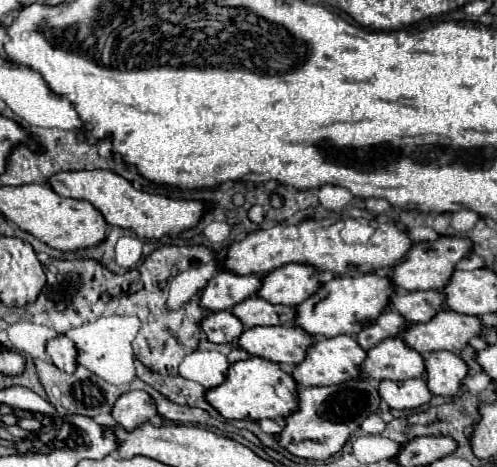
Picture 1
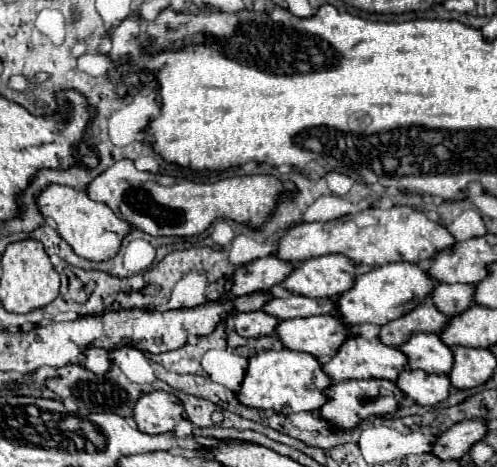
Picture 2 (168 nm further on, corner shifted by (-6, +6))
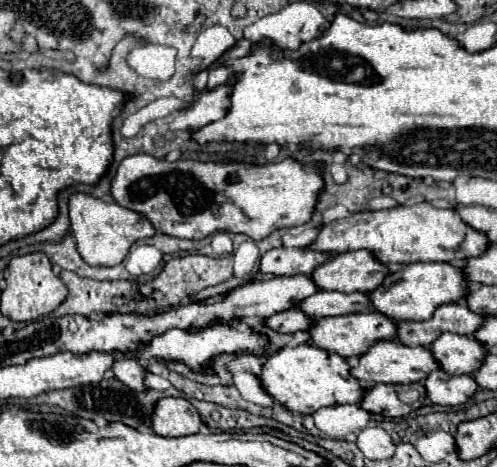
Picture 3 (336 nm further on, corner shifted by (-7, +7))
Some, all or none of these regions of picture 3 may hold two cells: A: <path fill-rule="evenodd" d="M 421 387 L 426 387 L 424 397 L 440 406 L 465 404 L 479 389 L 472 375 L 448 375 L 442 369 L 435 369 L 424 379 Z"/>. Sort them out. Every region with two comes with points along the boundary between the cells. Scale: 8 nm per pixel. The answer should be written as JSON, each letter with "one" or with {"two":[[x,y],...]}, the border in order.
{"A":"one"}

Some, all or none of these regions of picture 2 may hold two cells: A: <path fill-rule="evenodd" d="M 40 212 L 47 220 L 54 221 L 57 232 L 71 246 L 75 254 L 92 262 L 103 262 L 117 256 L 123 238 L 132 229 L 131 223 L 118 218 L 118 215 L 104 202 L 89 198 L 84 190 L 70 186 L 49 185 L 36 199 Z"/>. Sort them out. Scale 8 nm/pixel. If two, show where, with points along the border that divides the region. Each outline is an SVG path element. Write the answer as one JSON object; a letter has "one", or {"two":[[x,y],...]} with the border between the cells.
{"A":"one"}

